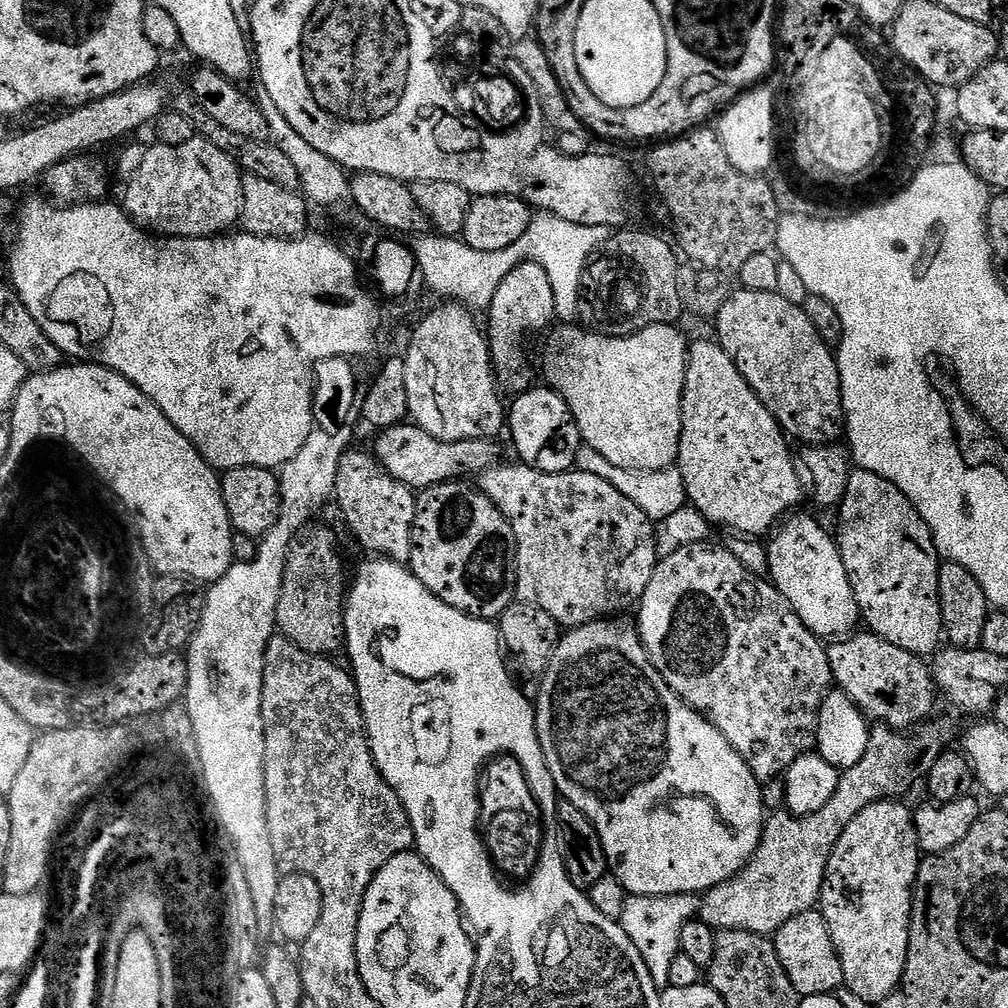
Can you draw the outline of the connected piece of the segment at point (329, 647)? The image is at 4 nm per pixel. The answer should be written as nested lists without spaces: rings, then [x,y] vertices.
[[[321,522],[304,525],[290,542],[282,594],[278,598],[276,626],[279,635],[292,640],[302,650],[327,657],[345,647],[344,610],[350,576],[344,573],[340,544],[336,536]]]

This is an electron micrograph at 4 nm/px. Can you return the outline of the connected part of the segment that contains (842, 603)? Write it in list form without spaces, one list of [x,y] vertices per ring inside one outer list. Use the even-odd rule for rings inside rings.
[[[795,516],[784,529],[781,527],[771,537],[772,544],[767,545],[771,583],[784,595],[786,602],[790,602],[798,618],[802,618],[814,635],[847,638],[859,629],[856,627],[861,627],[862,613],[850,586],[837,537],[833,533],[831,536],[816,520]]]

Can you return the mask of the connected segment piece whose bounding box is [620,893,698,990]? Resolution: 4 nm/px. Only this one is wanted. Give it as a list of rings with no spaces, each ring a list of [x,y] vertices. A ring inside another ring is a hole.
[[[688,895],[628,896],[624,902],[620,923],[627,936],[638,949],[638,954],[648,963],[657,988],[669,987],[671,963],[680,951],[681,931],[698,912],[697,897]]]

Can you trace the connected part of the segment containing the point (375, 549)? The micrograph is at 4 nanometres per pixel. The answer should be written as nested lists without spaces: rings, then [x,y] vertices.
[[[356,446],[342,454],[334,502],[344,511],[349,530],[368,554],[397,562],[407,561],[412,552],[417,499],[417,493],[390,476],[371,451],[363,452]]]

